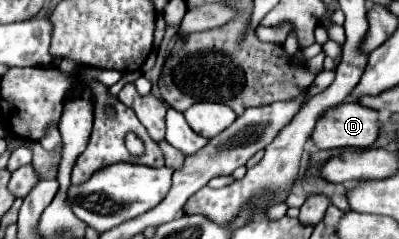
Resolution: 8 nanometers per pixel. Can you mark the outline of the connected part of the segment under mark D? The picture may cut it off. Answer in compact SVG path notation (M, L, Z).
M339 104L311 134L317 148L369 148L379 136L379 112L363 104Z

